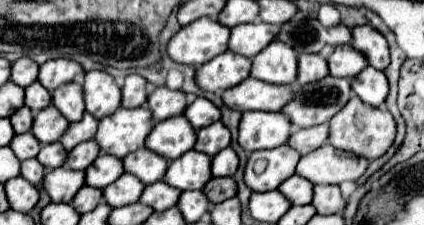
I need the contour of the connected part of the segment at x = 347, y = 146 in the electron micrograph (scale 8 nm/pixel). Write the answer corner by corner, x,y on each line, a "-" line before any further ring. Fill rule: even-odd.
353,95
347,103
347,107
343,107
343,111
339,111
339,115
335,115
331,119
331,133
329,133
329,143
333,147
339,147
347,153
353,155
363,155
369,161
381,157
395,141
397,129
395,129
395,119
387,109
379,109
379,107
371,107
365,105
357,95

